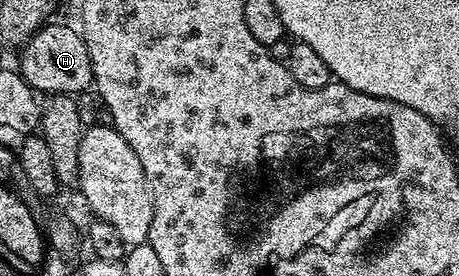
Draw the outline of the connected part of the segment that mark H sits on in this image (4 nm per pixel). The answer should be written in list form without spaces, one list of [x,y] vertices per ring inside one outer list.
[[[47,23],[34,33],[33,40],[21,49],[22,68],[20,75],[31,86],[42,83],[47,94],[76,94],[93,85],[92,62],[88,58],[88,46],[77,27],[69,28],[66,24]]]

